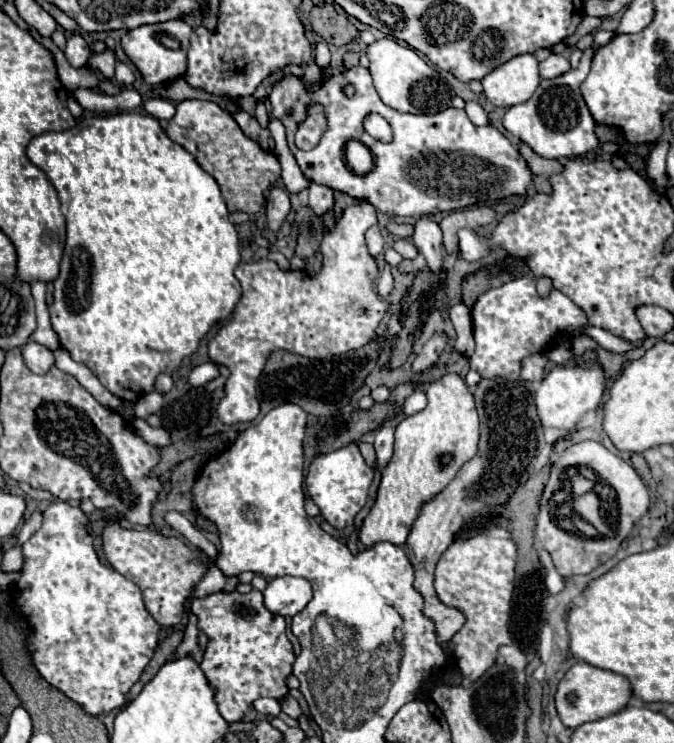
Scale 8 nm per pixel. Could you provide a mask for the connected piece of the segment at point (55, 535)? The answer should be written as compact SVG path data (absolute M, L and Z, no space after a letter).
M61 500L53 502L43 512L41 530L23 544L25 566L21 570L21 580L17 582L17 604L33 628L29 650L39 674L67 698L77 702L87 714L99 716L127 704L127 692L139 682L143 668L149 664L159 642L161 626L145 610L139 586L101 564L95 552L95 536L89 532L89 526L91 520L79 506L69 506Z

